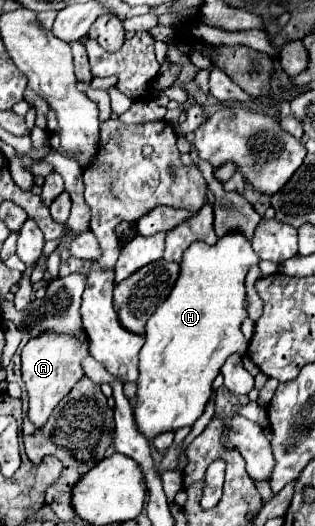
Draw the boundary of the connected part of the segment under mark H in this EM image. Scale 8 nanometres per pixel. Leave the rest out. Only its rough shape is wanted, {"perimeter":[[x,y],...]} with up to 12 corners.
{"perimeter":[[240,230],[192,242],[150,316],[134,418],[192,426],[246,352]]}

